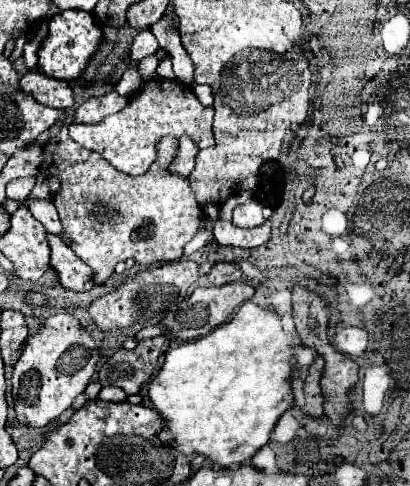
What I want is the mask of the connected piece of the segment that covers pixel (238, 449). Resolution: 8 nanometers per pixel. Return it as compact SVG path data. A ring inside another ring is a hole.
M253 302L241 304L231 322L221 324L203 338L173 346L167 352L159 374L147 384L147 396L153 408L163 416L163 428L157 432L157 438L181 454L201 454L219 468L245 464L245 460L269 442L271 428L289 408L291 356L291 336L283 332L275 312L263 310Z

